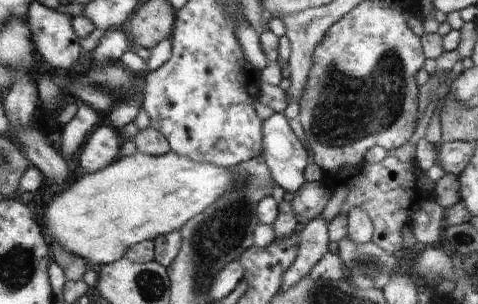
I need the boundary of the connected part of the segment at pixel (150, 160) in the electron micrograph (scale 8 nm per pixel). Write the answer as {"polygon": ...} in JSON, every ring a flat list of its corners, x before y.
{"polygon":[[137,151,135,155,120,155,112,165,96,173,85,173,68,190,56,196,44,216,48,234,67,252,80,256,89,266,100,266,120,261,127,249,146,240,180,231,188,220,204,213,216,200,231,190,235,176,226,168,208,162,191,160,173,151,164,155,148,155]]}

